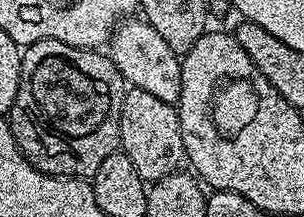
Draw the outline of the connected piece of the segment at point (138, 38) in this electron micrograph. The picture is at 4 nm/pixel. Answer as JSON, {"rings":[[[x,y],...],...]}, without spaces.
{"rings":[[[125,19],[112,31],[110,56],[129,86],[150,91],[158,95],[166,104],[175,106],[180,99],[180,62],[181,58],[143,19]]]}

